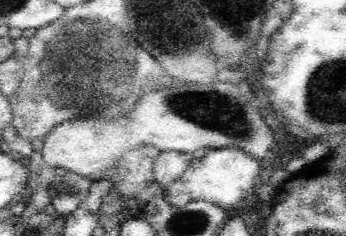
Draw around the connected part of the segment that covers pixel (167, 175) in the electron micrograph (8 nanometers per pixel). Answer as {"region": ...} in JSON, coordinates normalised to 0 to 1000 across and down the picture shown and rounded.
{"region":[[[503,636],[462,640],[460,661],[448,674],[439,729],[445,771],[462,780],[468,797],[488,788],[500,763],[512,763],[529,737],[558,674],[558,648]]]}

